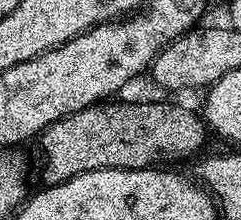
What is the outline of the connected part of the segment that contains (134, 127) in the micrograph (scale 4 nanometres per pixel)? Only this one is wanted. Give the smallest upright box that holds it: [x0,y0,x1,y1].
[41,101,207,186]

